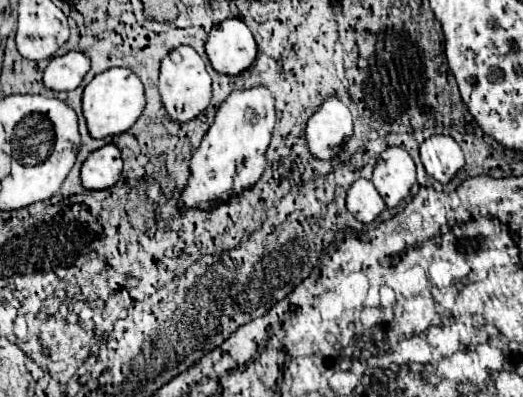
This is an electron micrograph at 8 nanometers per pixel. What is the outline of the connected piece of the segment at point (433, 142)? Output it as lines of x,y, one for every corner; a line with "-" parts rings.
431,136
421,144
421,162
431,178
447,184
463,168
463,152
451,136

